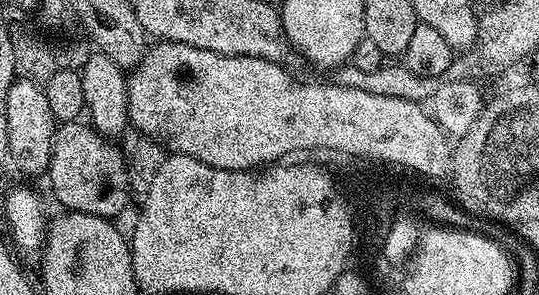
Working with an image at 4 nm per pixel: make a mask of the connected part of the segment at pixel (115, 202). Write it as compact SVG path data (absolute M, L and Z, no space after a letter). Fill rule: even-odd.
M82 120L61 123L55 129L48 179L62 208L111 220L125 212L130 198L126 191L126 162L110 142L113 141L107 135L99 134Z

